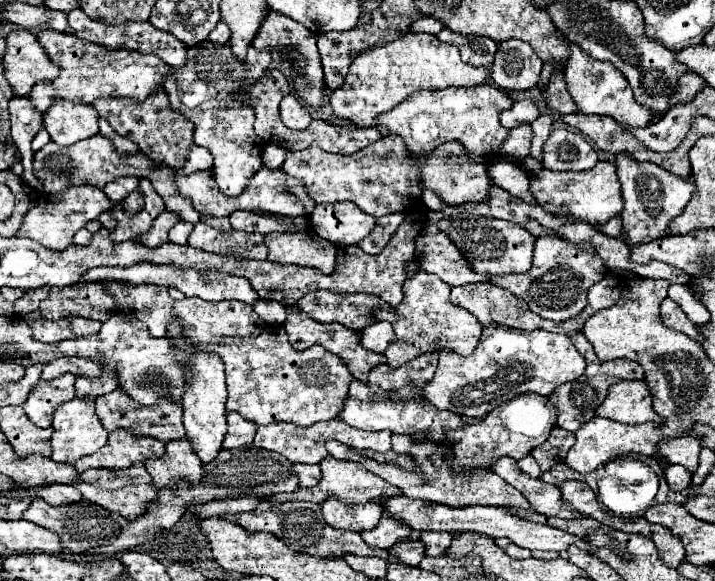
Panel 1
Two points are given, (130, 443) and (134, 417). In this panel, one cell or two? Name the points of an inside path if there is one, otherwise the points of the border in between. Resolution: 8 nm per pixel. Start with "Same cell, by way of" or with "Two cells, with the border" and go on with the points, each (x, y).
Two cells, with the border (109, 433), (119, 429), (126, 429), (131, 430), (136, 436), (142, 435), (143, 437), (156, 438), (156, 440), (167, 443)

